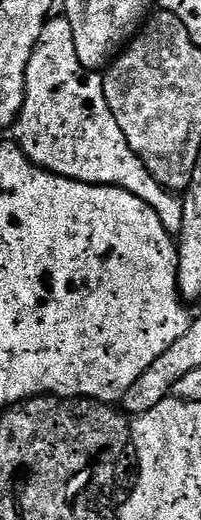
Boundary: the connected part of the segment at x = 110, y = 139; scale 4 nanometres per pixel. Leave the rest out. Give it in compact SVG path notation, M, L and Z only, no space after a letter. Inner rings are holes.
M65 17L52 19L43 26L42 37L34 47L33 75L27 82L26 99L22 102L22 114L18 116L16 124L17 146L29 162L35 167L41 167L43 171L50 171L54 175L62 175L65 179L75 179L81 183L91 183L97 187L119 187L140 197L140 201L144 201L158 214L168 234L178 237L181 233L183 200L173 190L167 190L159 184L157 178L150 174L142 158L128 145L120 125L116 125L116 117L112 117L112 109L106 100L103 76L98 73L83 73L76 69L75 60L70 58L74 54L70 22Z

